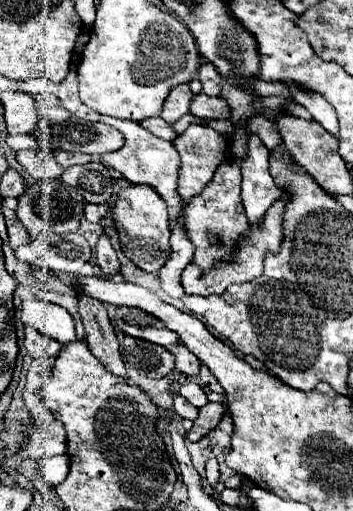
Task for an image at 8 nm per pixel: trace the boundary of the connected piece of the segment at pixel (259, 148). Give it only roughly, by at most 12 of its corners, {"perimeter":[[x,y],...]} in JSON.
{"perimeter":[[249,135],[241,199],[251,223],[283,197],[269,173],[271,153]]}

